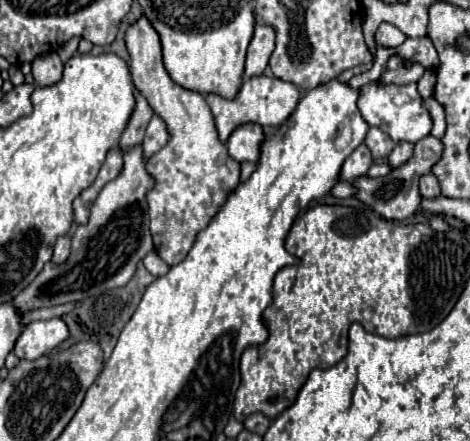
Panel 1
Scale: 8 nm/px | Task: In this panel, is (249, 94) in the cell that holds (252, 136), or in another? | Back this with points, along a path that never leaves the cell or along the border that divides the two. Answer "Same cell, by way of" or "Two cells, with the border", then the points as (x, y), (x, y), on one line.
Two cells, with the border (226, 145), (232, 132), (244, 124), (256, 123), (263, 127)

